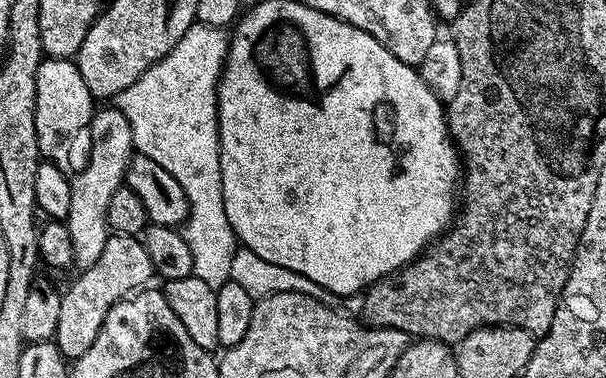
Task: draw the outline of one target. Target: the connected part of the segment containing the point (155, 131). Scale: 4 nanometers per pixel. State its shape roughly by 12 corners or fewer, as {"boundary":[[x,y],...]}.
{"boundary":[[191,24],[113,100],[181,182],[193,275],[231,279],[219,157],[224,29]]}

